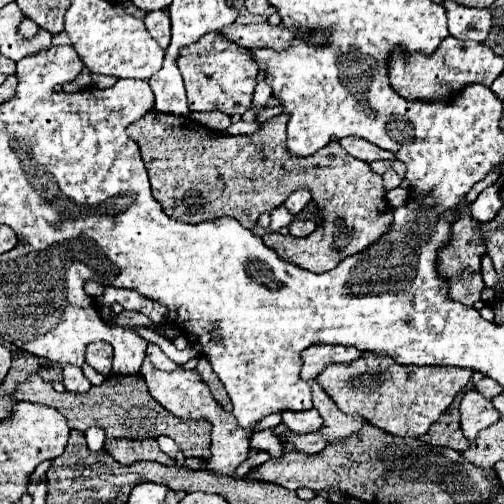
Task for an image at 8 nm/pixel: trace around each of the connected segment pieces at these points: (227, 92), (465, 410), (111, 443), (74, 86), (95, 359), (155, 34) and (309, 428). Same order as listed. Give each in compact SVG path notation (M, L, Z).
M206 34L198 42L180 48L176 60L186 92L188 92L188 108L192 112L212 112L220 110L226 114L244 114L252 106L252 94L258 78L258 64L252 52L224 38L222 34Z
M470 390L464 394L460 402L460 428L470 442L478 438L480 430L492 426L498 418L500 418L500 412L480 392Z
M108 438L106 440L106 452L120 464L130 466L140 460L152 460L160 462L164 466L174 466L176 462L166 456L156 440L130 440L130 438Z
M82 72L78 75L74 81L65 83L62 86L62 90L64 92L77 92L81 90L85 90L88 87L91 87L92 77L91 74Z
M94 342L88 346L86 362L100 374L108 376L112 372L112 346L108 342Z
M166 10L148 12L144 18L144 24L146 24L148 32L152 34L152 38L162 48L168 48L168 44L170 44L170 16L168 16L168 12Z
M316 408L306 412L282 412L282 418L288 430L292 430L294 434L310 434L322 428L322 416Z

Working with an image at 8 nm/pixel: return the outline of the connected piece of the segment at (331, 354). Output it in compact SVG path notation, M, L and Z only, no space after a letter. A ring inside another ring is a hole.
M314 344L304 350L302 360L302 380L314 380L326 366L330 364L352 364L364 356L364 352L358 352L354 346L340 346L340 344Z

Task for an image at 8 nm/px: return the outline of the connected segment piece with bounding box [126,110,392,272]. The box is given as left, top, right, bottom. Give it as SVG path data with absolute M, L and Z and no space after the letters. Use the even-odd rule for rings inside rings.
M152 110L152 112L148 112L142 120L132 122L132 124L126 128L126 132L128 132L128 136L140 146L142 160L144 160L144 166L146 166L148 176L150 176L150 184L152 184L152 194L154 194L154 198L162 204L162 210L164 210L168 216L174 216L176 220L186 220L186 222L190 222L190 224L196 224L196 222L202 222L202 220L212 220L214 216L216 216L216 218L220 218L220 216L234 216L242 226L252 228L262 212L272 212L274 206L280 206L294 190L298 190L298 188L310 188L312 200L322 208L322 214L324 214L322 226L320 226L314 234L310 234L310 236L306 238L295 238L294 236L290 236L290 234L280 234L280 232L268 232L268 234L264 234L264 244L266 244L268 248L272 248L283 260L292 262L292 264L298 264L298 266L302 266L302 268L306 268L306 270L310 270L310 272L328 272L328 270L336 268L344 258L348 258L348 256L352 256L352 254L356 254L356 252L362 252L366 246L370 246L374 240L378 240L378 236L382 236L382 232L384 232L384 230L390 226L390 222L392 222L392 208L390 208L390 204L384 200L386 190L382 188L382 178L380 178L378 174L370 172L370 166L368 166L366 162L350 156L350 154L340 146L340 142L331 141L330 144L327 144L313 155L308 156L308 158L290 154L288 148L286 148L286 124L288 124L288 118L290 118L288 114L280 114L280 116L274 116L274 118L266 120L264 124L260 124L260 128L258 128L256 132L252 132L252 134L230 136L230 134L210 132L210 130L206 130L204 126L194 124L190 118L170 116L170 114L162 114L162 112Z

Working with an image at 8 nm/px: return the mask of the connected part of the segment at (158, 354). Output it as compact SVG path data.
M148 344L148 358L152 360L152 364L158 368L158 370L174 370L178 368L176 362L172 362L156 344Z

